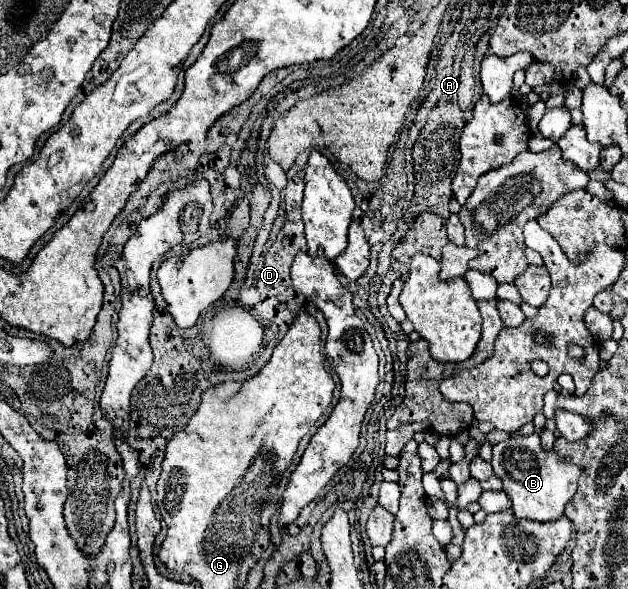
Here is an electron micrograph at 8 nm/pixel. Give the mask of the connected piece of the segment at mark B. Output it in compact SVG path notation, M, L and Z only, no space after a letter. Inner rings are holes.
M536 433L528 437L506 439L494 445L492 467L504 483L504 493L512 501L514 515L518 519L542 523L556 521L564 515L564 507L574 497L576 483L582 473L582 469L576 463L562 459L556 451L544 451L540 445L540 437Z

